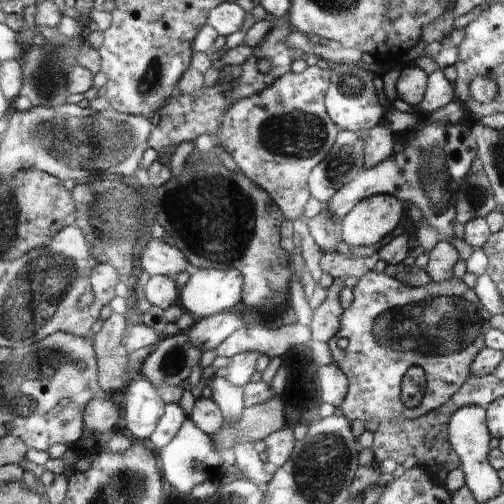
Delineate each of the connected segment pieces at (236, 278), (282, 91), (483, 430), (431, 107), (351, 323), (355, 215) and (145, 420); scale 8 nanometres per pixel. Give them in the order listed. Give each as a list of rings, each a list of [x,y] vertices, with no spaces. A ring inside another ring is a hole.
[[[199,269],[181,290],[181,303],[196,318],[230,312],[242,305],[244,277],[238,269]]]
[[[318,65],[308,66],[300,74],[286,73],[262,93],[244,98],[232,106],[224,121],[222,136],[224,136],[226,148],[230,150],[231,156],[239,165],[241,172],[271,195],[276,206],[283,211],[284,218],[288,218],[288,220],[294,221],[298,216],[302,216],[311,197],[308,176],[314,170],[314,166],[326,158],[334,140],[342,132],[342,129],[336,126],[324,108],[324,96],[329,86],[330,70],[320,70]]]
[[[468,405],[459,408],[452,414],[446,427],[448,440],[459,456],[460,468],[465,476],[466,486],[472,492],[477,502],[488,502],[496,498],[502,492],[502,483],[498,479],[496,470],[488,464],[488,452],[490,450],[490,433],[487,427],[485,408],[478,405]]]
[[[436,68],[428,75],[427,89],[423,101],[419,104],[420,107],[430,116],[435,110],[440,110],[442,106],[446,106],[454,99],[456,99],[454,84],[448,82],[443,69]]]
[[[371,270],[368,274],[366,274],[366,276],[359,278],[358,283],[353,289],[352,304],[350,304],[350,308],[343,310],[340,320],[340,328],[338,329],[338,332],[327,342],[332,355],[332,364],[336,368],[341,369],[344,376],[348,379],[349,385],[347,393],[342,401],[342,404],[339,406],[339,408],[342,409],[343,416],[347,419],[352,419],[353,421],[355,419],[362,420],[364,422],[367,422],[367,420],[378,420],[378,422],[384,424],[384,420],[389,423],[392,418],[400,418],[400,420],[408,420],[408,418],[410,418],[410,420],[414,420],[415,418],[420,418],[420,416],[424,416],[426,413],[436,410],[436,408],[440,408],[440,406],[446,404],[446,402],[452,398],[452,395],[456,394],[456,391],[462,386],[462,384],[464,384],[464,382],[466,382],[466,378],[468,378],[468,375],[472,372],[475,358],[484,348],[486,348],[486,334],[491,330],[490,317],[490,312],[482,306],[482,302],[478,300],[476,293],[457,277],[450,278],[450,280],[447,281],[431,280],[428,284],[419,287],[408,286],[407,283],[400,282],[399,279],[389,277],[386,273],[378,274],[375,270]],[[416,365],[419,365],[424,369],[424,374],[426,376],[427,387],[423,400],[413,409],[404,408],[404,410],[400,410],[402,377],[410,366]]]
[[[377,194],[362,199],[342,219],[342,241],[348,246],[380,242],[402,220],[404,204],[394,196]]]
[[[146,378],[129,381],[124,393],[124,424],[137,441],[149,443],[154,432],[158,430],[168,404],[159,389]]]

